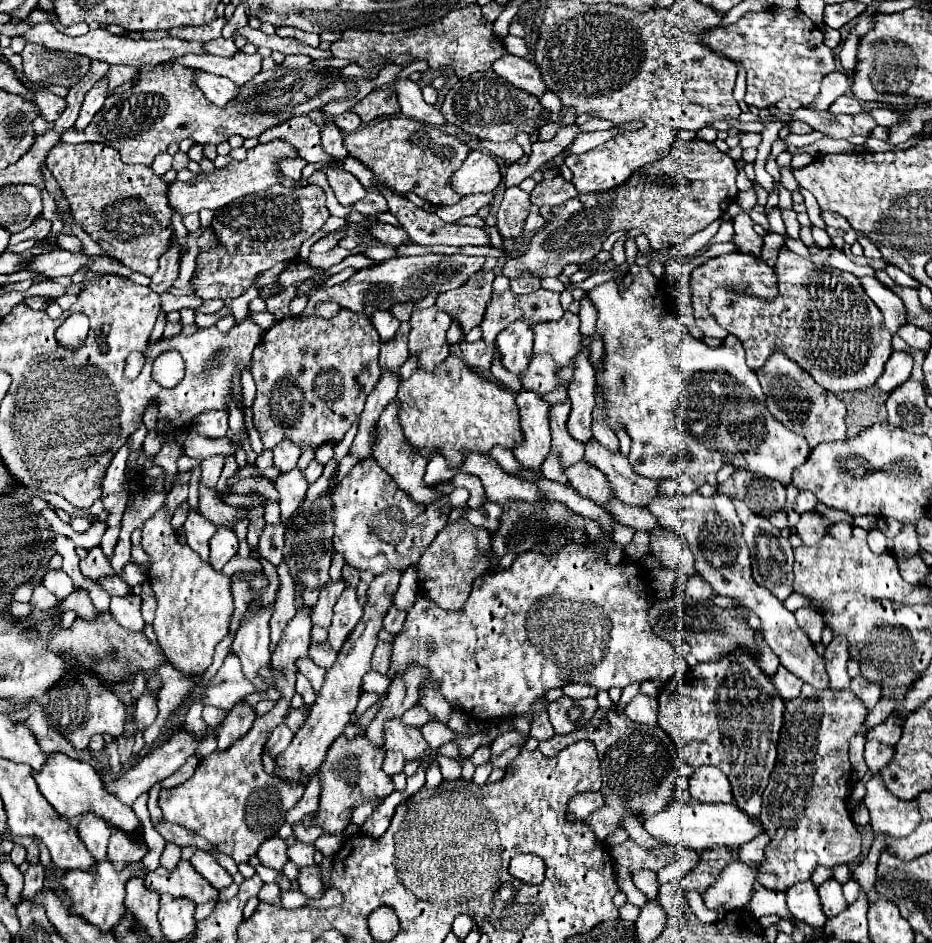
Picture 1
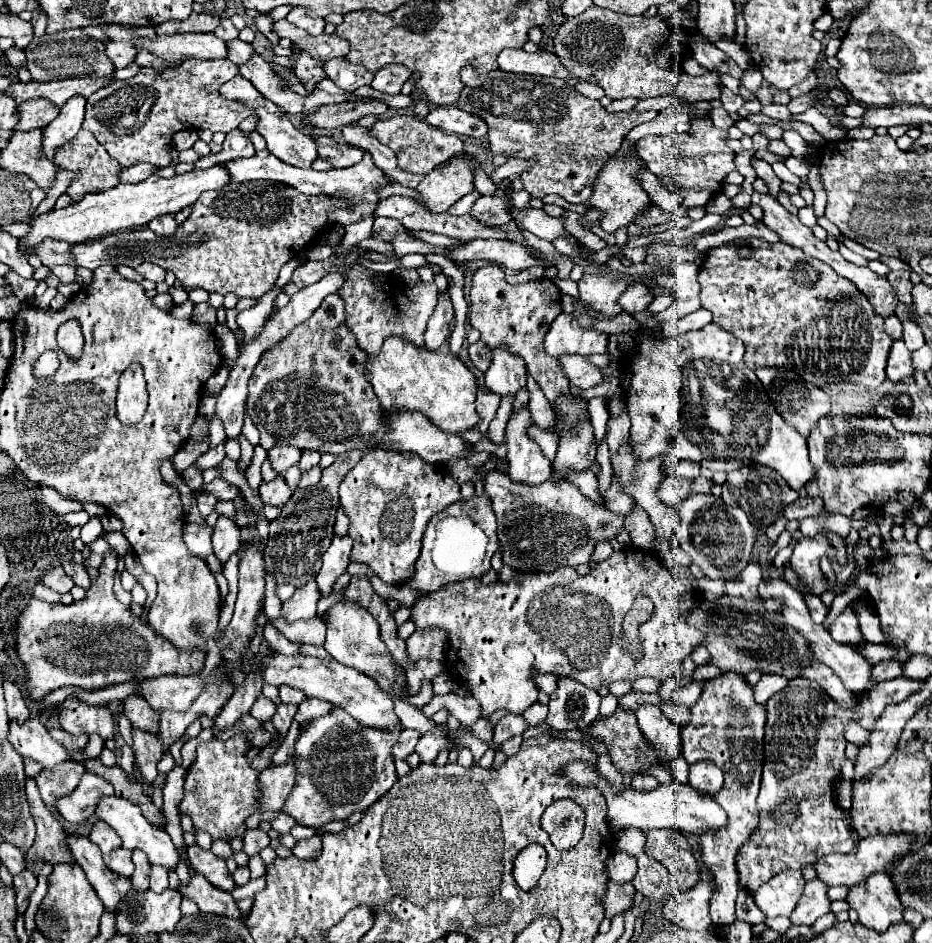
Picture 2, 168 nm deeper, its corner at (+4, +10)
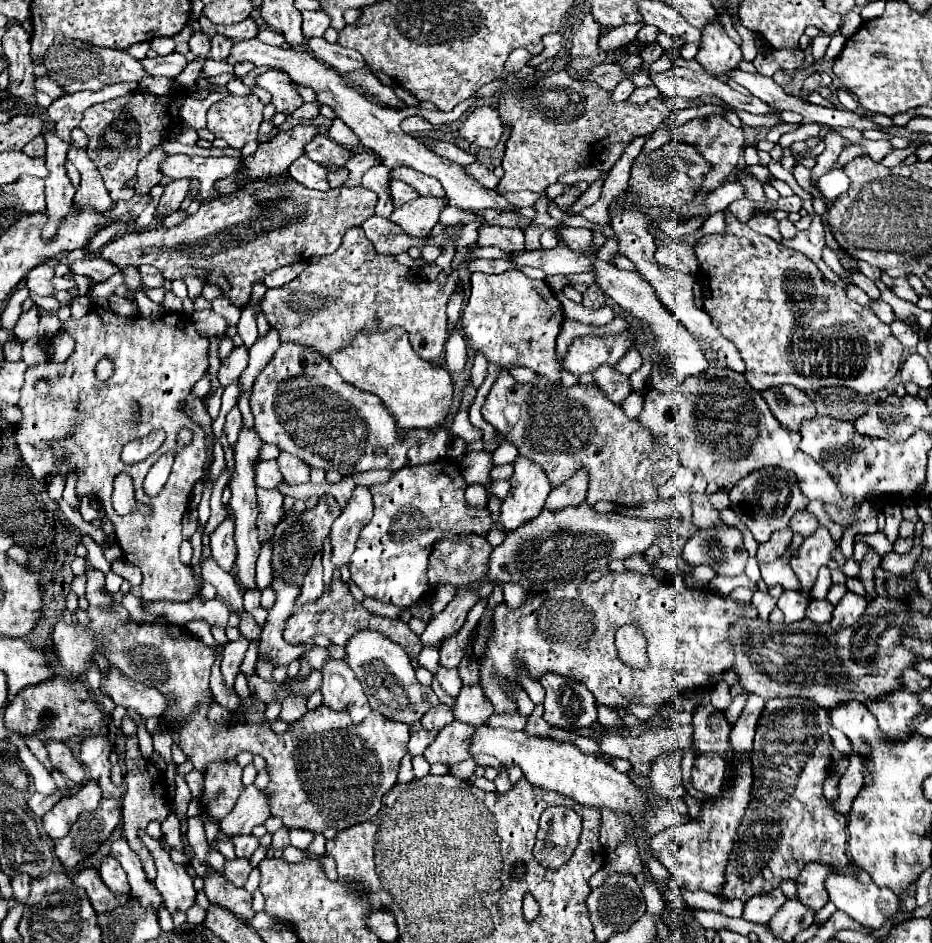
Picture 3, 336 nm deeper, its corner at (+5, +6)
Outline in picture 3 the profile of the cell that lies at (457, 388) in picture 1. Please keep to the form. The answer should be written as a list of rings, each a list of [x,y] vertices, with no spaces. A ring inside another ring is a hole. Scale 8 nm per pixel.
[[[390,328],[386,332],[360,332],[340,352],[328,356],[330,364],[342,376],[344,382],[374,394],[392,412],[396,422],[404,428],[434,428],[442,424],[452,404],[452,378],[448,370],[432,366],[422,360],[410,346],[404,328]]]

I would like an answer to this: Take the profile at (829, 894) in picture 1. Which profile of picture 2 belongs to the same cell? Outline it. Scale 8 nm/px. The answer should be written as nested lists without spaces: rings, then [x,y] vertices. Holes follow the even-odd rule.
[[[811,880],[805,884],[803,888],[803,896],[797,904],[797,908],[793,910],[793,914],[789,916],[791,922],[797,924],[807,924],[811,926],[819,916],[827,914],[831,910],[831,900],[827,896],[829,886],[821,884],[821,880]]]

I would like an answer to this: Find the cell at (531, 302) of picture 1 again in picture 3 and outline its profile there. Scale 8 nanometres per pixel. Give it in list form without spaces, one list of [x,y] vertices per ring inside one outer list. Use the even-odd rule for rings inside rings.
[[[512,268],[502,274],[472,274],[472,294],[462,314],[462,328],[470,346],[482,352],[500,368],[528,366],[536,374],[560,382],[560,366],[556,362],[556,336],[562,324],[560,302],[544,280],[532,280],[524,272]]]

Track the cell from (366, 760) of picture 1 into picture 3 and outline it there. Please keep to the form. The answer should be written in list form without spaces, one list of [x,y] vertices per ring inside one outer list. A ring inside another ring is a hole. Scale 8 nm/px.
[[[96,568],[86,570],[88,578],[88,602],[90,610],[88,616],[92,620],[90,630],[84,630],[80,624],[68,626],[64,620],[54,624],[52,640],[54,640],[54,652],[60,658],[62,668],[66,668],[74,678],[80,678],[86,670],[86,662],[92,660],[94,648],[102,648],[108,662],[118,666],[120,672],[124,672],[128,678],[142,682],[146,686],[156,688],[164,696],[172,698],[172,704],[168,706],[168,712],[160,718],[164,726],[178,726],[180,740],[178,746],[182,752],[192,760],[194,770],[204,772],[210,762],[228,762],[234,760],[240,752],[250,752],[254,756],[262,756],[266,760],[266,768],[270,774],[268,782],[268,802],[270,802],[270,814],[278,816],[286,828],[302,828],[310,832],[324,832],[326,828],[344,830],[354,824],[362,824],[370,820],[382,806],[382,796],[392,790],[396,784],[396,774],[400,768],[400,760],[404,758],[406,744],[408,744],[408,724],[386,720],[380,716],[380,712],[372,712],[364,722],[352,724],[350,716],[346,712],[336,712],[328,706],[320,706],[316,710],[308,710],[300,720],[296,720],[284,734],[274,734],[268,720],[262,722],[232,722],[230,726],[220,726],[210,722],[208,710],[212,704],[212,690],[210,690],[210,668],[214,664],[214,650],[204,644],[200,638],[188,632],[188,628],[178,624],[138,624],[130,622],[130,614],[122,608],[122,604],[116,604],[108,592],[104,592],[104,574]]]

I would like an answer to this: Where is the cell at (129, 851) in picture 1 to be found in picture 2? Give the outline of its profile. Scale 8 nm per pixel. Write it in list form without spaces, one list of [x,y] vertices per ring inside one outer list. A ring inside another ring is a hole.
[[[115,848],[113,852],[103,856],[105,864],[109,870],[123,874],[123,876],[131,876],[133,872],[133,864],[131,864],[131,850],[123,850],[123,848]]]

